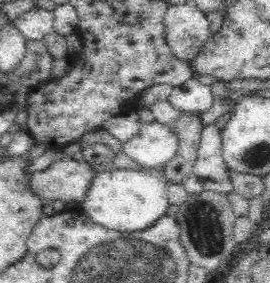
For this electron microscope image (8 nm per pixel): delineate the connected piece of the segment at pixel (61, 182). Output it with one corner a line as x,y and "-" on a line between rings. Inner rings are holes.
65,157
54,161
42,171
29,177
29,188
33,194
46,202
61,199
65,202
81,202
85,199
97,171
85,160

